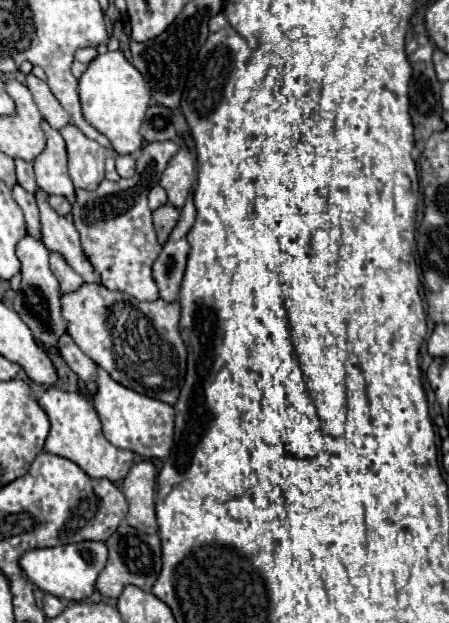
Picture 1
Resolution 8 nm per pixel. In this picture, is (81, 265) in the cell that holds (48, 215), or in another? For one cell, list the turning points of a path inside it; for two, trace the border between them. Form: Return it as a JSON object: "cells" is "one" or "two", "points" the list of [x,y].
{"cells":"one","points":[[62,242]]}

